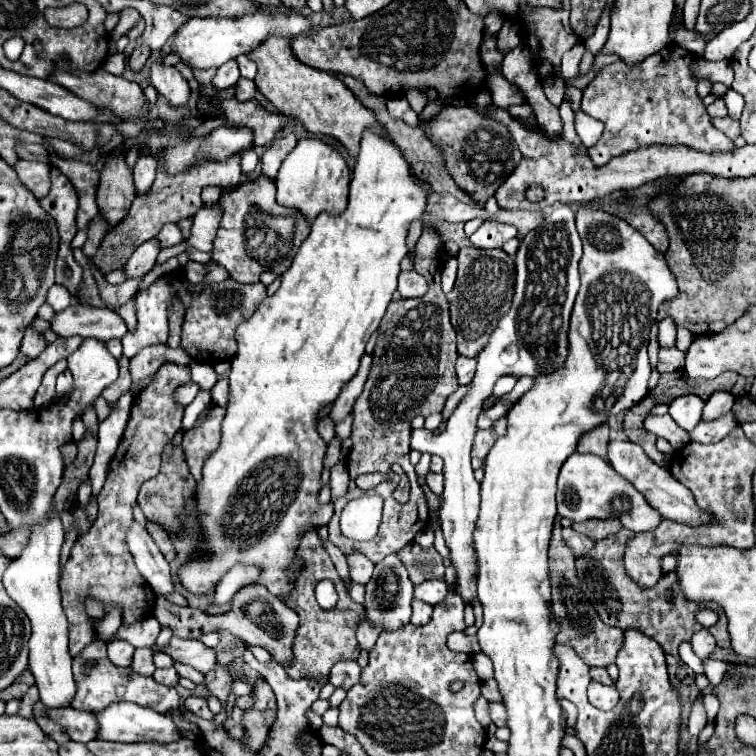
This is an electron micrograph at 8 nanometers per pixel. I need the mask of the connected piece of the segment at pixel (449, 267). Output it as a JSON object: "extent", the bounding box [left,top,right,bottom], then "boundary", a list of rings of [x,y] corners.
{"extent":[442,258,456,294],"boundary":[[[450,258],[446,264],[444,264],[444,270],[442,270],[442,290],[444,294],[448,294],[448,290],[452,290],[454,286],[454,280],[456,280],[456,258]]]}

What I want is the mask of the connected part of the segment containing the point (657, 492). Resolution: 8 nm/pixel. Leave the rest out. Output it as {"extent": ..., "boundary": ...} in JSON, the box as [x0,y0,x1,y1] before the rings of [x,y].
{"extent":[608,440,716,526],"boundary":[[[610,440],[608,442],[608,460],[612,464],[612,468],[624,476],[626,480],[630,480],[634,484],[636,490],[640,490],[644,494],[644,498],[648,500],[648,504],[658,510],[662,514],[662,518],[674,520],[674,522],[682,522],[688,526],[704,526],[704,524],[712,524],[716,522],[716,518],[710,512],[704,512],[696,506],[694,494],[680,484],[666,468],[660,468],[658,464],[654,464],[640,446],[632,444],[632,442],[618,442],[618,440]]]}

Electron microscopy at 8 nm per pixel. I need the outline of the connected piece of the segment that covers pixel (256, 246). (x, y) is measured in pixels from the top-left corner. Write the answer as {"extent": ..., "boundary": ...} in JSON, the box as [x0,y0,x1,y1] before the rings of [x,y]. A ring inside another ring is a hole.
{"extent":[212,176,310,282],"boundary":[[[258,176],[256,180],[242,184],[238,190],[230,190],[220,198],[224,216],[214,238],[212,260],[222,266],[236,282],[258,282],[262,272],[284,274],[300,244],[310,234],[310,222],[292,208],[284,208],[276,202],[274,182]],[[274,254],[274,258],[272,258]]]}

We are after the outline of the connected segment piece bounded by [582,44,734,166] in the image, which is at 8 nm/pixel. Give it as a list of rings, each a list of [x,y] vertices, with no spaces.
[[[672,44],[668,48],[664,48],[660,54],[654,54],[652,58],[648,58],[648,62],[644,62],[644,66],[640,66],[640,70],[628,70],[628,66],[624,66],[624,62],[614,62],[610,66],[606,66],[592,82],[590,86],[584,90],[584,98],[582,98],[582,110],[586,114],[590,114],[592,118],[604,122],[604,134],[602,138],[588,148],[588,156],[596,166],[606,166],[612,158],[644,148],[644,146],[652,146],[652,144],[666,144],[666,146],[688,146],[692,150],[698,152],[732,152],[734,150],[734,142],[722,134],[720,130],[716,130],[712,126],[712,120],[706,112],[706,106],[702,102],[702,98],[696,92],[696,78],[694,72],[690,70],[694,54],[678,44]]]

